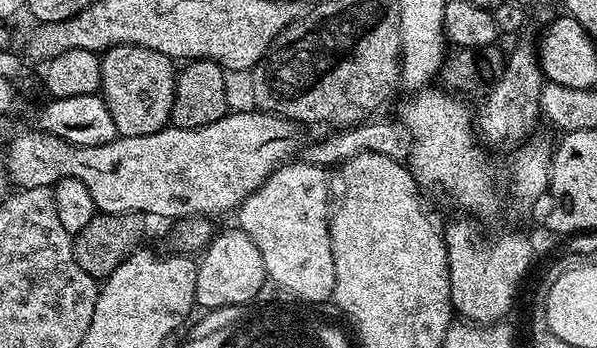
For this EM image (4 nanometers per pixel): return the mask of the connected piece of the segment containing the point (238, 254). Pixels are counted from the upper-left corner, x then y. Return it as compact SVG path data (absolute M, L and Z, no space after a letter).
M240 229L233 230L219 230L201 252L202 260L197 260L194 301L199 308L240 306L257 300L261 287L268 282L264 257L260 257L260 249L252 245L252 237Z

